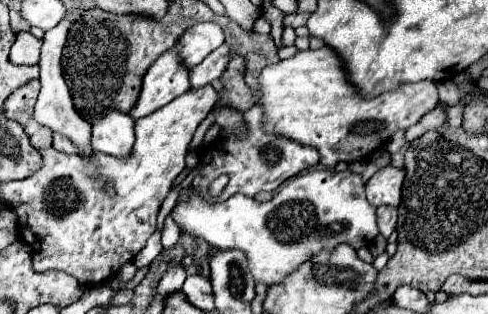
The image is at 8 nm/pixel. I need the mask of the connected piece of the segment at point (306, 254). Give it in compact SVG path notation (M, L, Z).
M334 170L298 174L286 180L274 198L264 204L242 194L230 196L226 202L210 204L192 190L190 200L176 204L172 216L182 234L204 238L222 250L246 252L254 280L264 286L280 284L296 272L302 262L322 250L334 250L338 244L350 244L358 250L370 246L378 236L376 208L370 206L364 196L362 176Z

